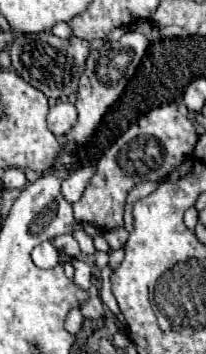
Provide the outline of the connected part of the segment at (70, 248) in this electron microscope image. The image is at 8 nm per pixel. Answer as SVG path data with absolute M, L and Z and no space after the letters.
M65 235L65 237L57 237L57 241L53 241L53 245L57 245L57 249L63 249L69 257L79 257L79 243L75 241L73 235Z

